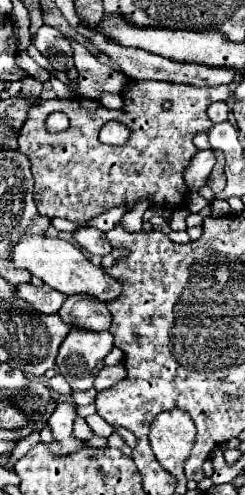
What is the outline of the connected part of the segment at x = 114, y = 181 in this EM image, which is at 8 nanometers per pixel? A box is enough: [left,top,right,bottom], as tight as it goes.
[17,81,229,223]

